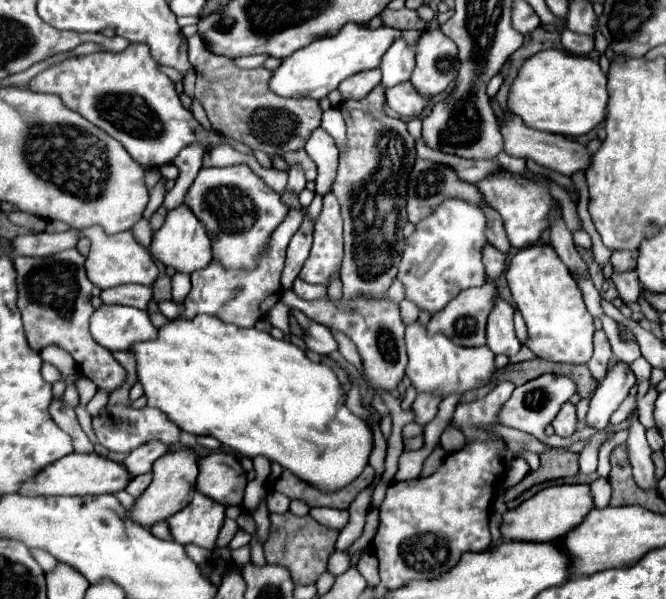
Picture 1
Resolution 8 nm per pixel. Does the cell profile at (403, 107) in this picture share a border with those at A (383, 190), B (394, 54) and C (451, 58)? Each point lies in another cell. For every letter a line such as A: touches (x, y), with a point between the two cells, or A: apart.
A: touches (385, 99)
B: touches (397, 84)
C: touches (417, 89)

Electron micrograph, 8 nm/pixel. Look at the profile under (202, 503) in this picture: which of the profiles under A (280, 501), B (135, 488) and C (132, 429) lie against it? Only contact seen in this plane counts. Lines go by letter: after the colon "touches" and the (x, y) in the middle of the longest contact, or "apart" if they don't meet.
A: apart
B: apart
C: apart

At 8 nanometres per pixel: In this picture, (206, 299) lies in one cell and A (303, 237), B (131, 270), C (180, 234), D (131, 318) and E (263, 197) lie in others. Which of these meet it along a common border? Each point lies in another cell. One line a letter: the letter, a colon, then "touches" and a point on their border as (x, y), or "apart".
A: touches (286, 251)
B: apart
C: touches (201, 268)
D: apart
E: touches (258, 255)

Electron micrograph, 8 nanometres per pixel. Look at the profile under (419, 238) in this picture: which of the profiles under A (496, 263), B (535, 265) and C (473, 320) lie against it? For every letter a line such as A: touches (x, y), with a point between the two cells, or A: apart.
A: touches (483, 262)
B: apart
C: touches (457, 294)

